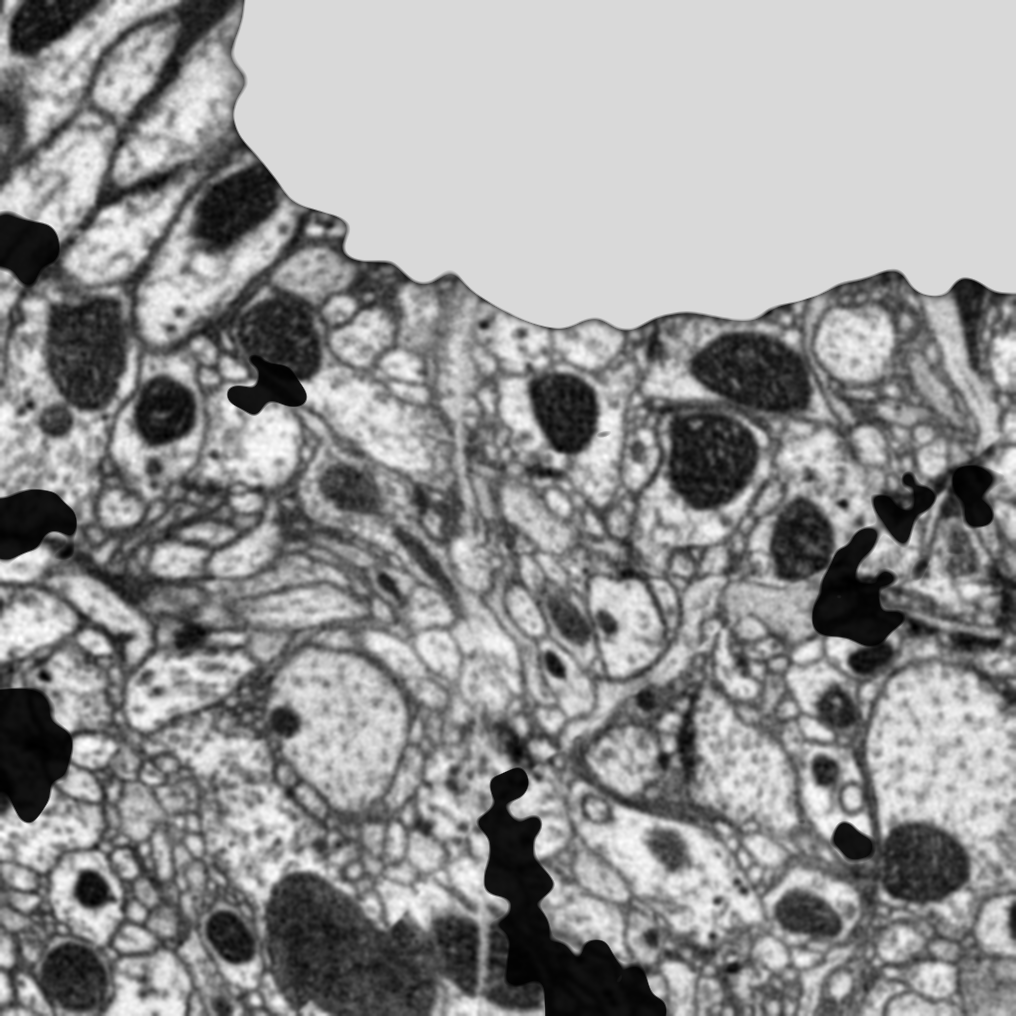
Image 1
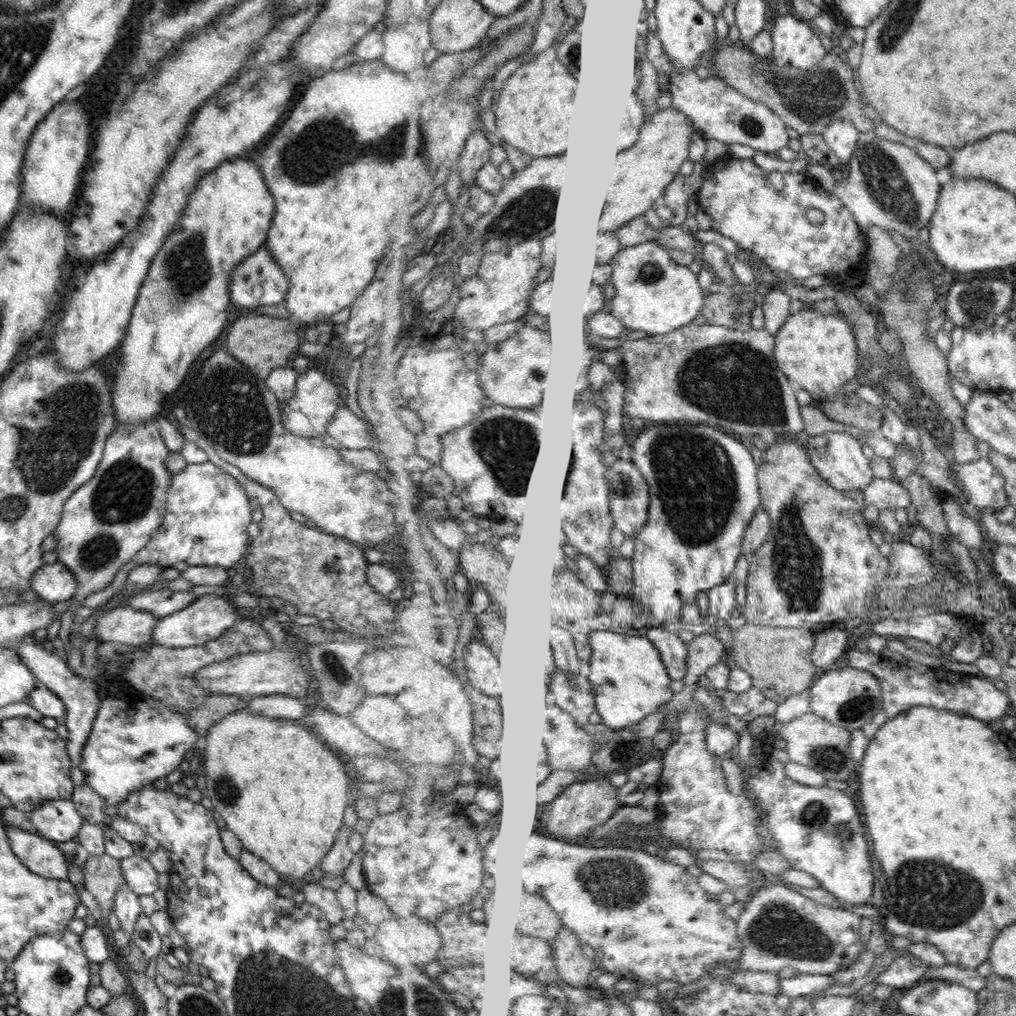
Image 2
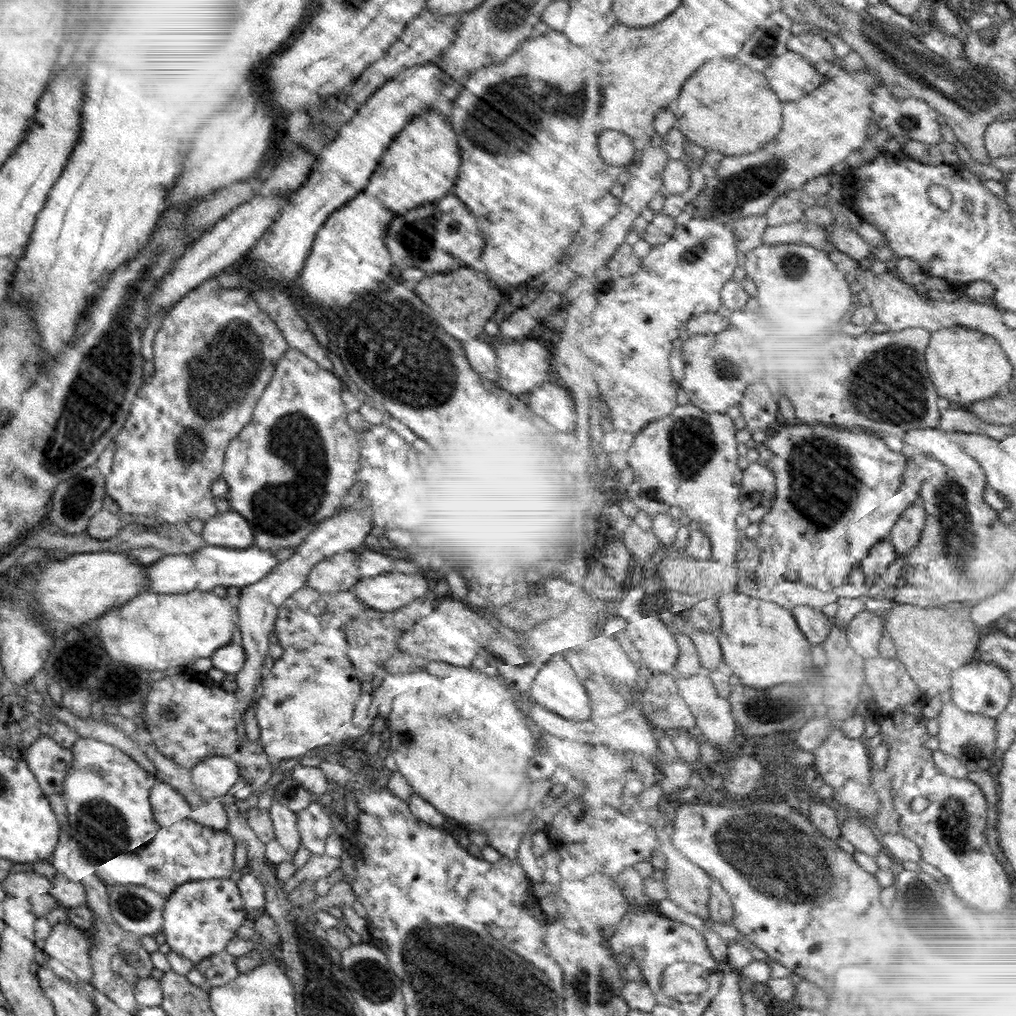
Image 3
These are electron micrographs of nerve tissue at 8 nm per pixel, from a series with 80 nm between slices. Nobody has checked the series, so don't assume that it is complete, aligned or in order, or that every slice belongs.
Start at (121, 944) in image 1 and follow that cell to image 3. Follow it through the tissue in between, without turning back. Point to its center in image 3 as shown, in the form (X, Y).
(219, 969)

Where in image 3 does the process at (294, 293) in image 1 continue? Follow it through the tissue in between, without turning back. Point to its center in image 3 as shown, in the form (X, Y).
(462, 302)

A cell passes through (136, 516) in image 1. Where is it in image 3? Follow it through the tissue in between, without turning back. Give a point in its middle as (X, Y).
(227, 530)

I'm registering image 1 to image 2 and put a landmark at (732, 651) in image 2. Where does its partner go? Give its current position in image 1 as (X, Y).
(726, 606)

